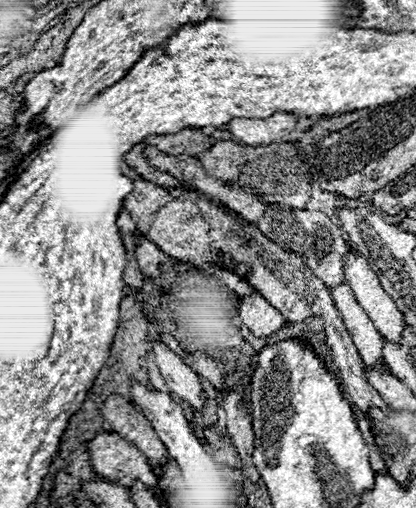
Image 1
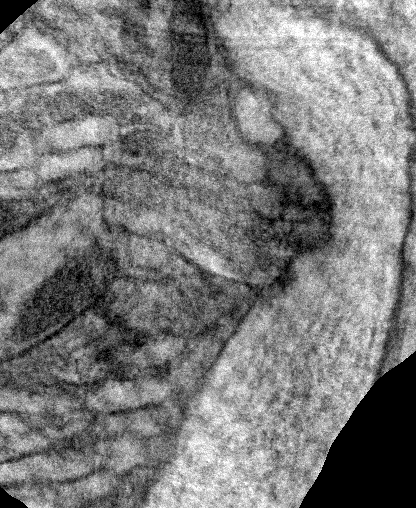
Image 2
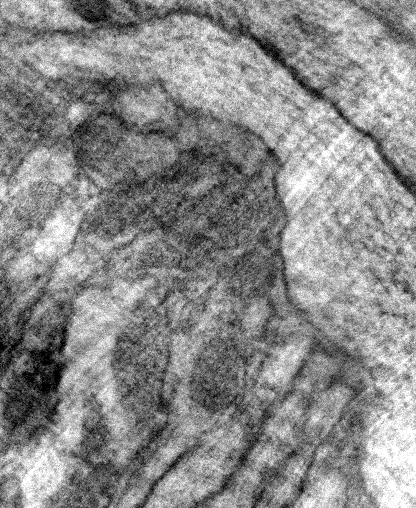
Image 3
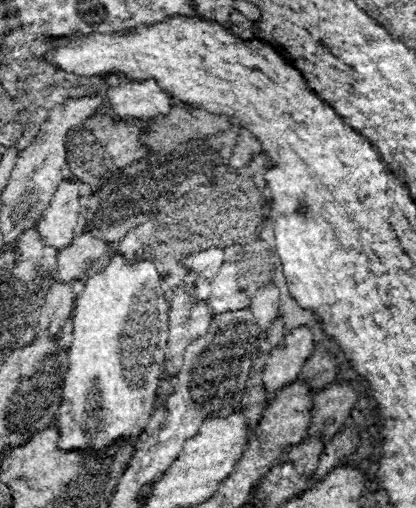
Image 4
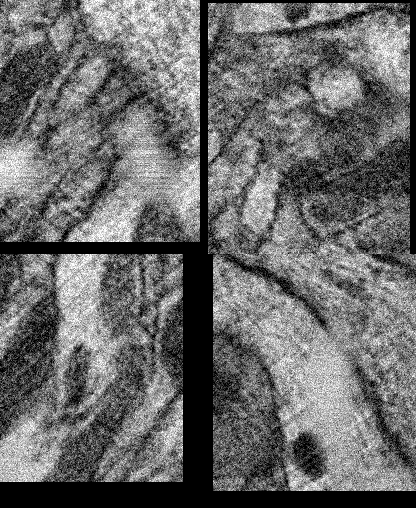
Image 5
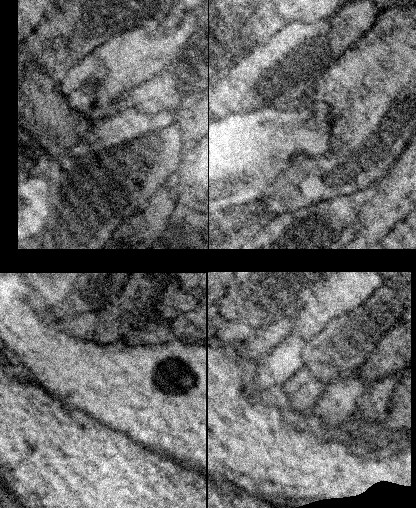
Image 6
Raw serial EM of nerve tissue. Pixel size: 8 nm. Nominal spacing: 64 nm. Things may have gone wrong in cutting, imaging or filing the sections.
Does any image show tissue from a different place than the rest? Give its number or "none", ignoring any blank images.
none

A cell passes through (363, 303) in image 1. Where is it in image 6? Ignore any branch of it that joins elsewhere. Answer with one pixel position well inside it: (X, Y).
(112, 131)

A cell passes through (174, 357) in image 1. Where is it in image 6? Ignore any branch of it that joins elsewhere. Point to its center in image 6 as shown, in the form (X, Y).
(235, 333)

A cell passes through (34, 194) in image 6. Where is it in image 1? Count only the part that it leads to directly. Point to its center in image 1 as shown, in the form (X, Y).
(253, 132)

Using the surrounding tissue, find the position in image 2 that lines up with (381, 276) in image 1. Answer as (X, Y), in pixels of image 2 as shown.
(67, 116)

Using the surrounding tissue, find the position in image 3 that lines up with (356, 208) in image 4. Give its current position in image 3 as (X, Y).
(361, 207)

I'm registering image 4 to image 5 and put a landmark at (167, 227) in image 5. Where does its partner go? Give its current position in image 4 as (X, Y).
(387, 503)

